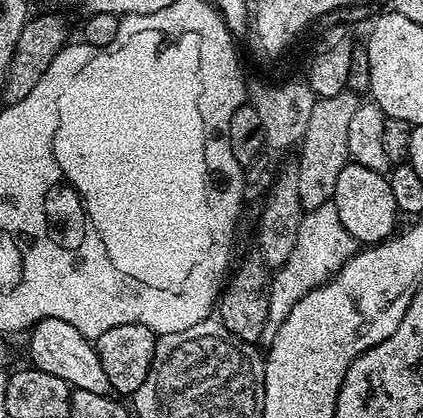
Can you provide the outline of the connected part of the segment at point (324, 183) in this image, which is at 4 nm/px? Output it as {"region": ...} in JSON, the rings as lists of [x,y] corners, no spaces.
{"region":[[[351,92],[333,98],[316,99],[314,112],[310,112],[310,124],[298,147],[300,163],[295,163],[294,166],[298,176],[298,196],[305,211],[331,202],[334,196],[334,184],[338,184],[338,176],[342,168],[350,161],[346,148],[346,128],[350,128],[350,120],[361,104],[361,99]]]}

